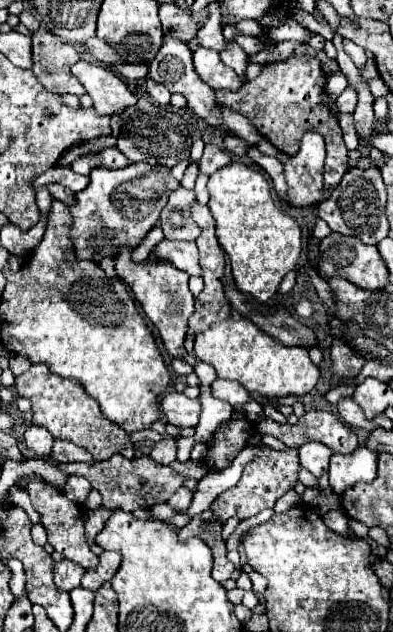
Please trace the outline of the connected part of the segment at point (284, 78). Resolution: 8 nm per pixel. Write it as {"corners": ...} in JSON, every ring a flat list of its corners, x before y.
{"corners":[[289,57,287,61,263,65,263,71,253,81,247,81,237,91,219,89,215,97,219,103,225,103,233,111,245,115,263,137,282,153,295,155,300,147,300,140,304,133,315,131,323,135,327,145,325,157,325,171,323,171,323,185,325,189,333,189,339,185,341,177,349,169,349,155,343,143,343,131,339,129,337,119,329,113,329,109,319,103,321,89,325,87,325,75,321,71,321,63,315,57]]}

